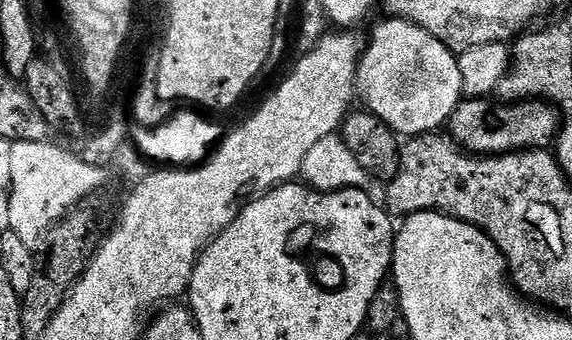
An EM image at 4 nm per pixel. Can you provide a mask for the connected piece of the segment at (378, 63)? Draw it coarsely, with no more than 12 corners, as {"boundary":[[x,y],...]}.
{"boundary":[[384,19],[356,72],[367,112],[401,138],[447,126],[457,54]]}

